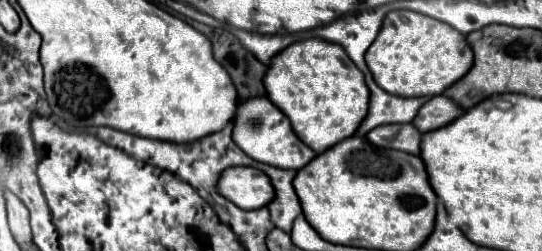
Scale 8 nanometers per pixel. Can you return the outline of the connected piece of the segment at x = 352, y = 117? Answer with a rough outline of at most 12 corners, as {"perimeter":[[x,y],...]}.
{"perimeter":[[317,37],[279,51],[267,97],[317,153],[369,107],[363,73]]}

